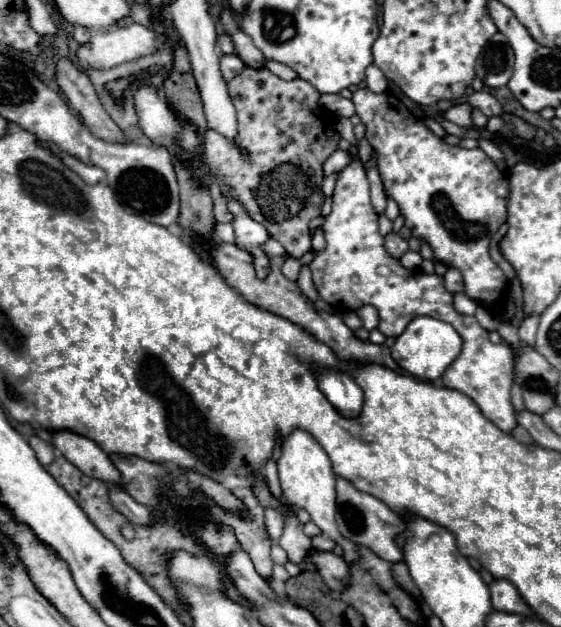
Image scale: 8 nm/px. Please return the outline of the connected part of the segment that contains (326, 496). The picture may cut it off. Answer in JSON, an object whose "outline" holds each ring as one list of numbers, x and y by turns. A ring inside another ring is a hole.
{"outline":[[294,429,290,435,284,437,282,441,282,453,280,459,276,461,278,465,278,477,282,485,284,499,292,503,294,507,302,507,310,513,312,521,322,529,322,533,330,535,342,549,344,549,344,561,352,563,356,561,356,543,346,541,338,527,336,527,336,481,334,481,334,471,332,463,326,455,326,451,318,445,318,441,304,429]]}

